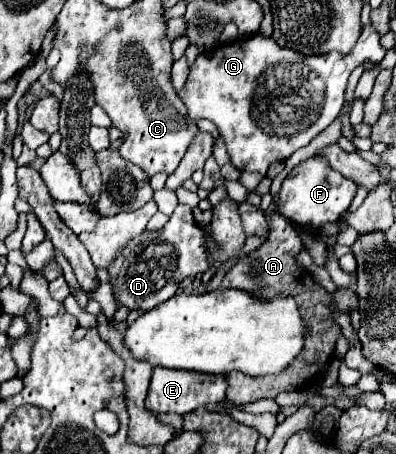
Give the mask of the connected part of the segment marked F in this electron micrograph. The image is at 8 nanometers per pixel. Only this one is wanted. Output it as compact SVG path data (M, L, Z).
M313 156L289 172L279 192L279 206L281 206L281 214L297 222L301 228L317 230L327 222L339 220L353 202L355 192L357 186L353 184L353 180L347 180L337 170L333 170L327 158Z

